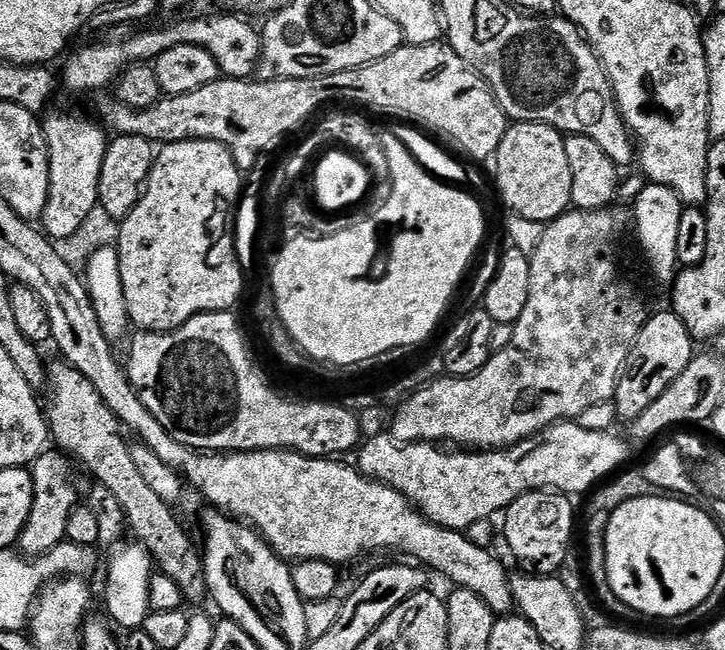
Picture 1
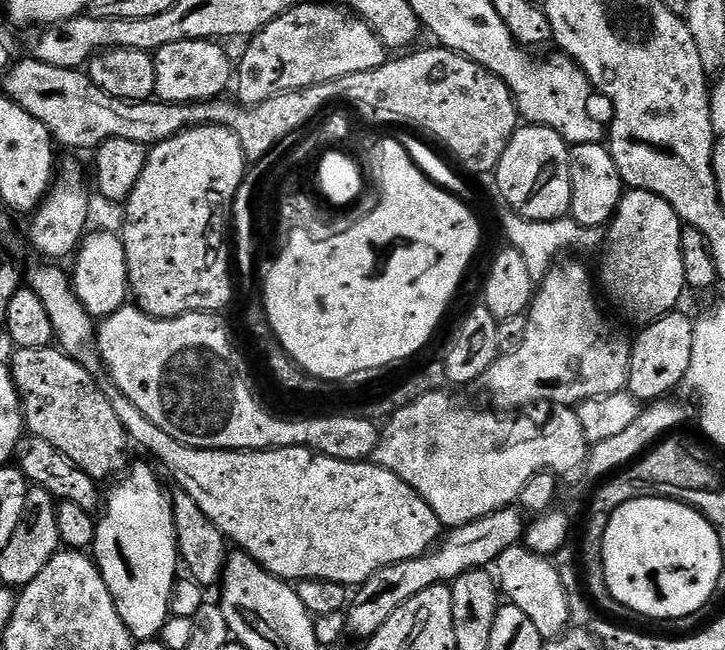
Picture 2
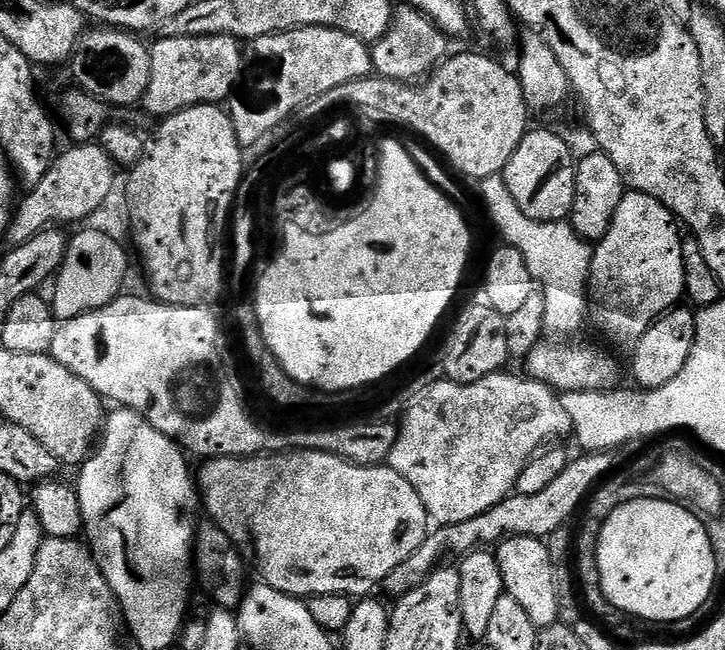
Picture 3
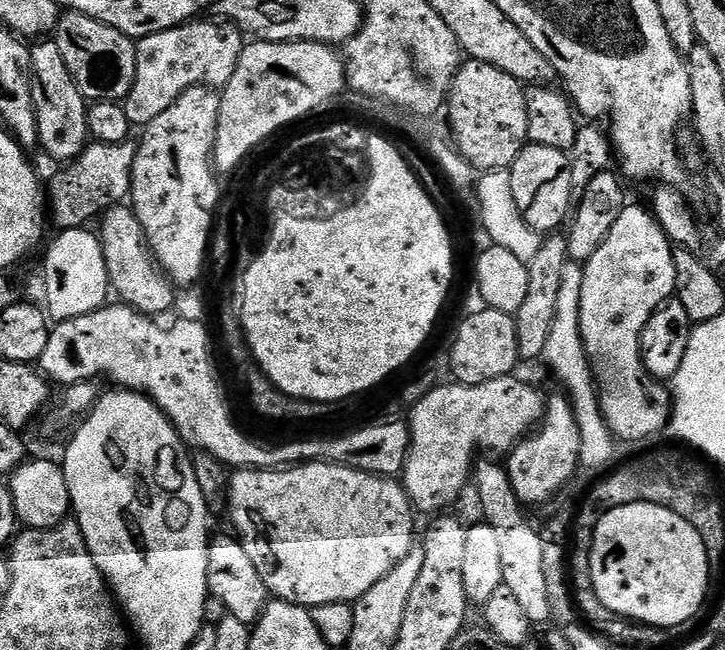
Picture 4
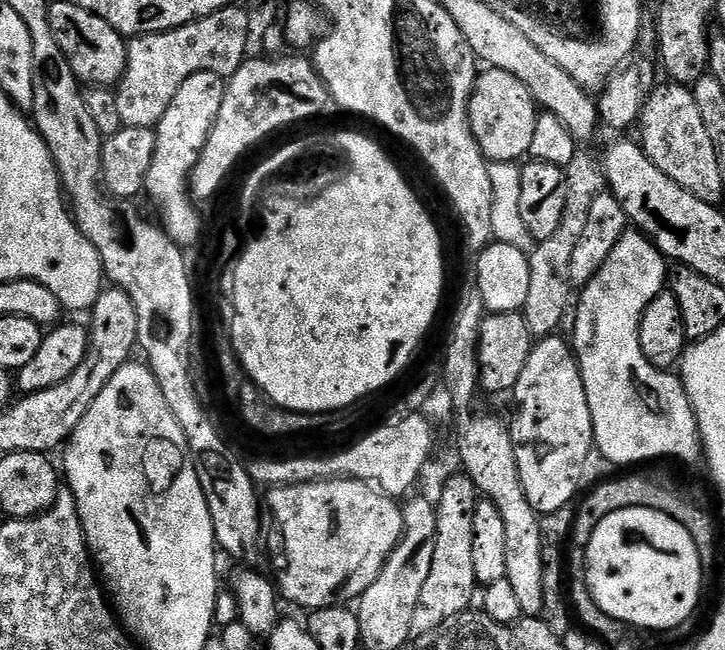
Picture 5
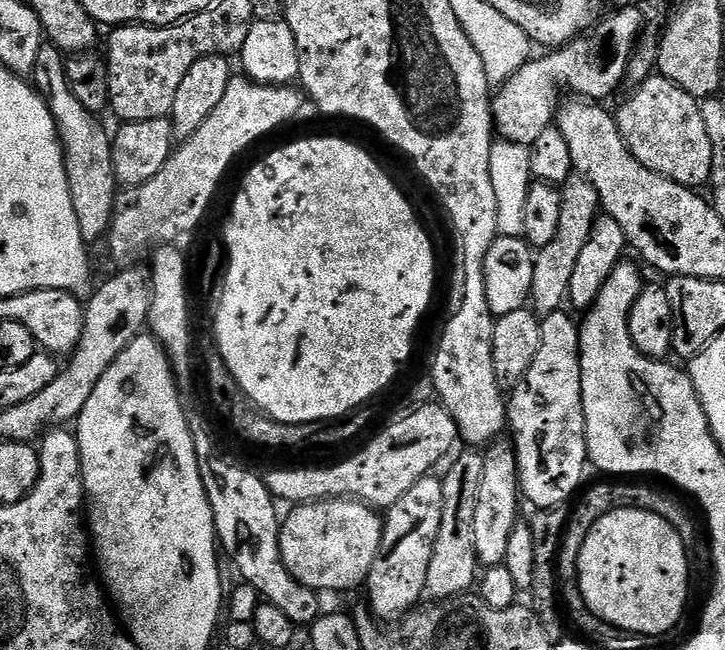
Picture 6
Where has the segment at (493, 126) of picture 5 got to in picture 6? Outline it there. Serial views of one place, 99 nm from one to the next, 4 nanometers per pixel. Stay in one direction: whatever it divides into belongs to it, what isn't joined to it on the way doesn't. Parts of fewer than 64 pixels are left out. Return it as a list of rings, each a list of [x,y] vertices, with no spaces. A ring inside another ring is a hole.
[[[639,7],[624,8],[601,19],[594,30],[572,40],[564,47],[549,51],[541,60],[529,59],[513,76],[499,85],[492,102],[495,131],[501,141],[530,146],[538,142],[542,130],[553,127],[561,107],[560,88],[573,88],[585,101],[604,102],[625,81],[631,56],[643,31]]]

